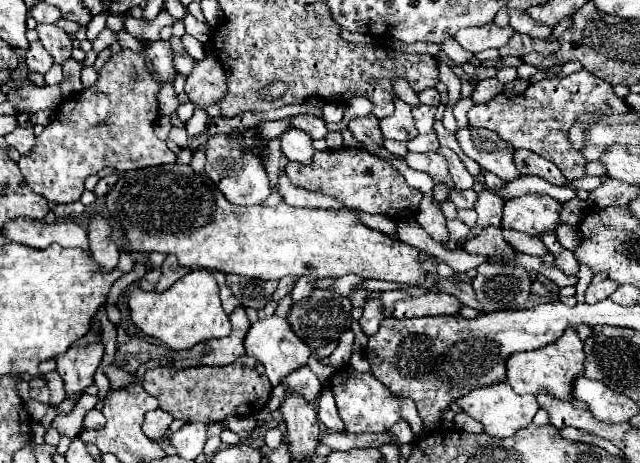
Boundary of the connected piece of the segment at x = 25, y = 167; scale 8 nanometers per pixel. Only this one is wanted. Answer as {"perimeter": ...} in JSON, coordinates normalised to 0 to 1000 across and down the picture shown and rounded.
{"perimeter":[[[194,104],[175,119],[156,149],[153,175],[113,218],[100,218],[81,266],[56,296],[56,322],[31,343],[28,361],[41,395],[75,434],[109,438],[125,430],[131,387],[163,361],[209,369],[272,352],[275,335],[241,292],[247,197],[250,184],[238,171],[219,114]]]}

